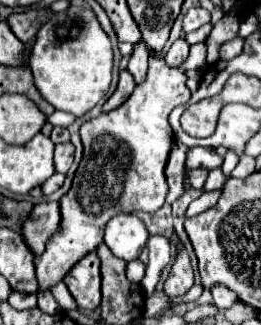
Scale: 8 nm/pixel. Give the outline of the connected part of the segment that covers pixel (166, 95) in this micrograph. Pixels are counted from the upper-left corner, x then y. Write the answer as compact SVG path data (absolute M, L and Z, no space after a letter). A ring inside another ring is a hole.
M205 42L196 43L190 46L189 55L181 67L169 67L163 57L159 57L157 53L151 53L147 77L145 77L145 81L137 83L137 87L129 95L129 99L121 107L117 107L109 113L101 113L99 117L85 121L81 125L81 141L83 141L85 151L83 151L83 161L75 173L71 191L65 197L61 197L61 201L59 201L61 217L63 217L61 231L57 235L53 235L53 239L47 243L47 249L43 251L43 255L35 257L39 291L49 291L55 283L63 281L65 273L69 273L69 269L83 255L87 255L87 251L95 249L103 241L103 231L111 217L115 217L119 213L133 213L133 211L151 211L153 213L163 207L165 195L167 195L165 163L169 161L169 151L175 143L175 135L173 135L173 129L169 127L167 117L177 105L185 105L187 99L191 97L185 71L187 69L203 69L207 65L205 55L207 55Z

